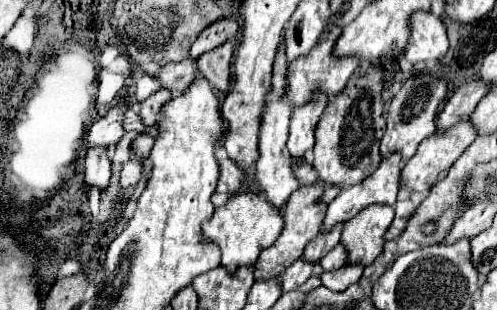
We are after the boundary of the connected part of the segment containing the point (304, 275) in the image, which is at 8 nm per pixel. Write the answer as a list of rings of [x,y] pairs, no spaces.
[[[303,259],[295,261],[289,269],[285,269],[285,271],[279,275],[279,281],[281,281],[281,289],[283,289],[283,293],[301,287],[311,275],[313,275],[313,265],[305,263]]]

